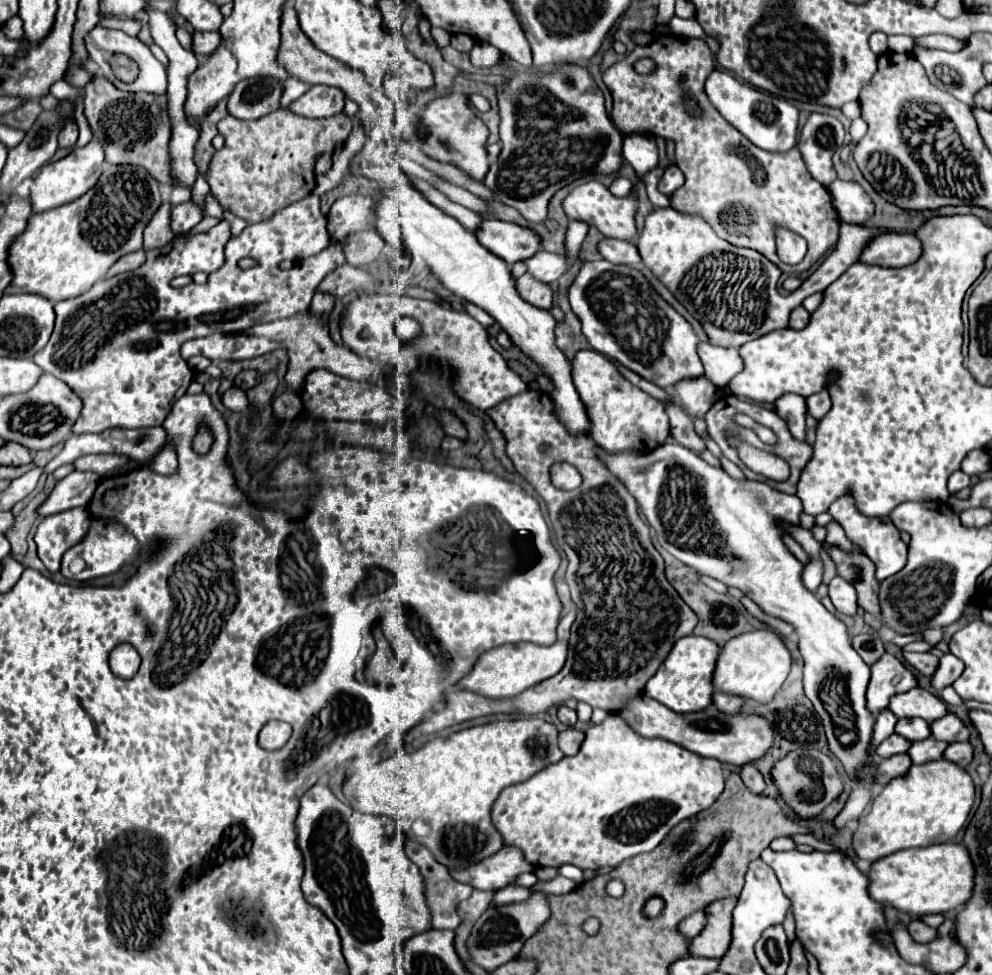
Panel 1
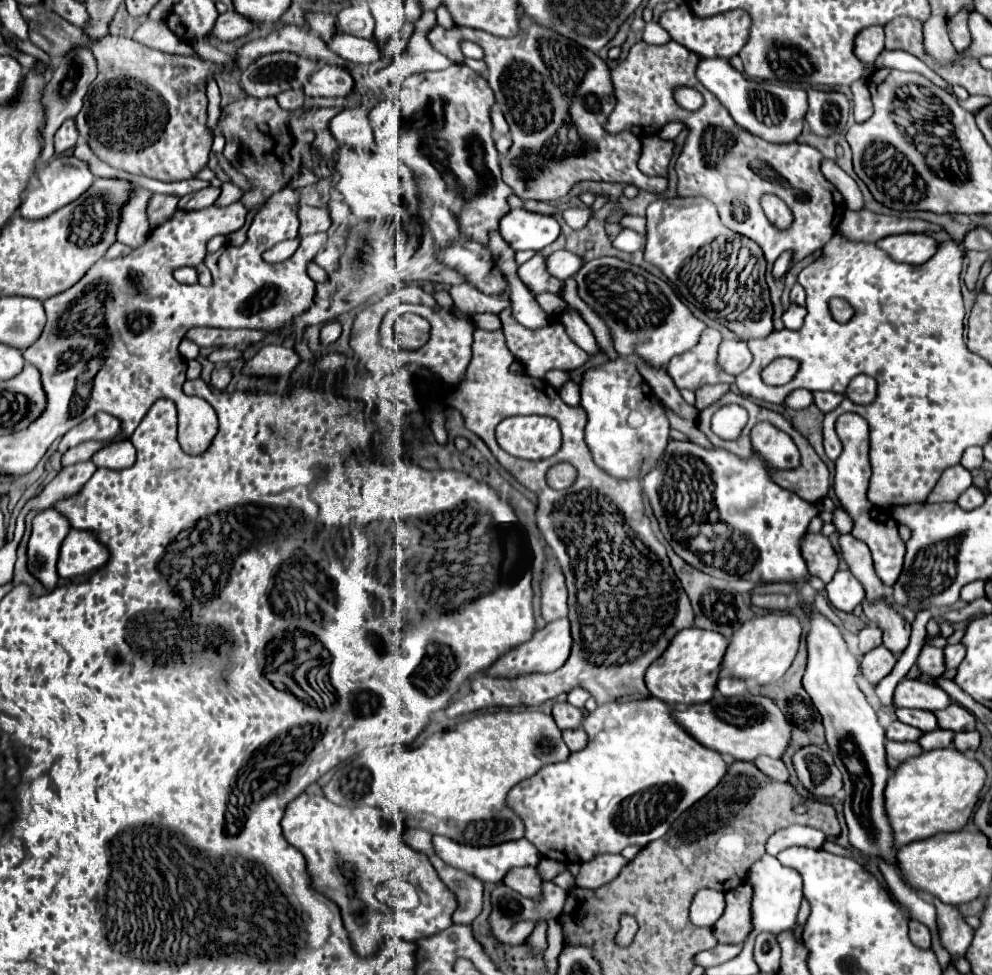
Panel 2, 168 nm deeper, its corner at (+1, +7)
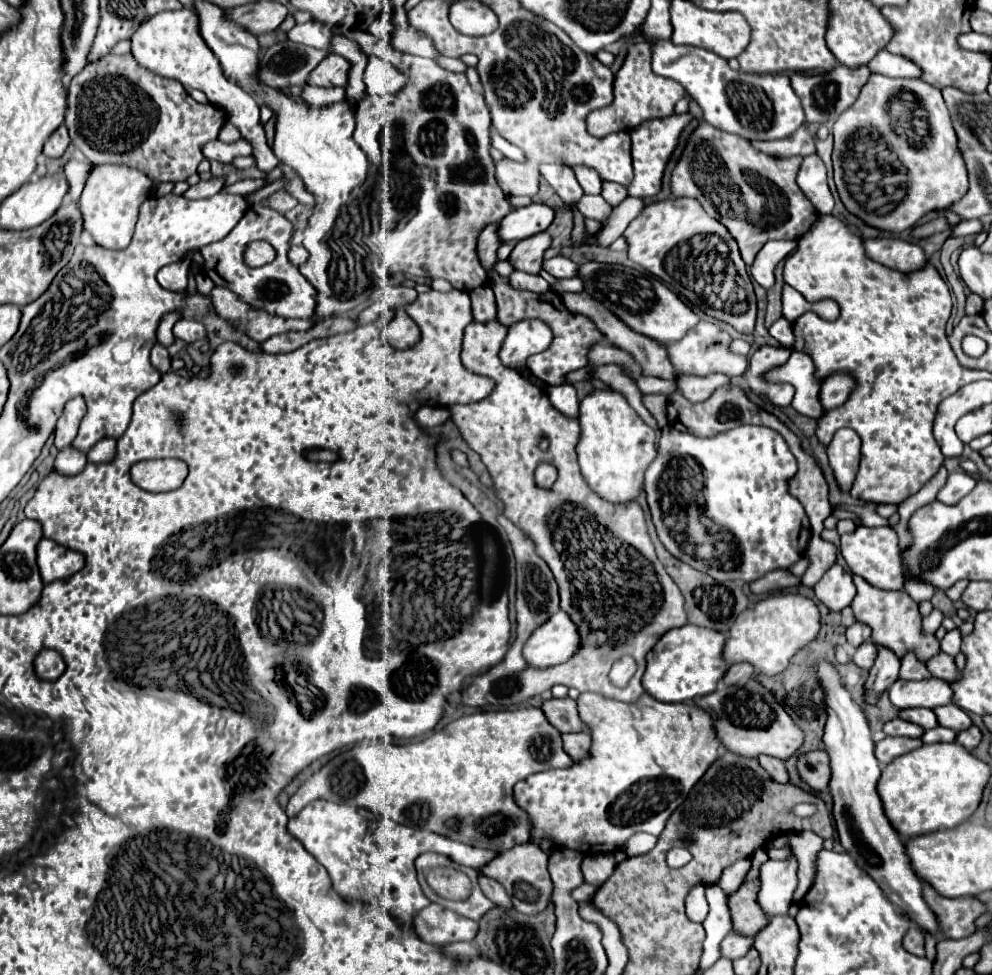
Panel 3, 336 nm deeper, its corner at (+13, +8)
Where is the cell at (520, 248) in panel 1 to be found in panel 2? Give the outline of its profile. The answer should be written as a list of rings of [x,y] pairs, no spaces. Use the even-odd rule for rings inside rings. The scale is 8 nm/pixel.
[[[516,208],[500,218],[498,232],[514,250],[540,252],[558,238],[560,226],[552,216],[532,214],[528,210]]]

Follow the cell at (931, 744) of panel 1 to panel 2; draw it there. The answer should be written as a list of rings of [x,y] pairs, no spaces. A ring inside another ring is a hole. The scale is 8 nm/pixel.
[[[932,730],[932,732],[922,734],[918,738],[918,744],[922,746],[924,752],[936,750],[936,748],[948,748],[948,746],[952,746],[952,736],[954,736],[954,732],[950,732],[950,730]]]

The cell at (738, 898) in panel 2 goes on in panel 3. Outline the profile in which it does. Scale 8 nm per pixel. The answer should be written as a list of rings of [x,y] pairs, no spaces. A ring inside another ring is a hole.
[[[760,847],[756,849],[756,853],[752,853],[750,859],[756,861],[756,869],[750,869],[740,889],[728,897],[734,931],[744,933],[744,935],[756,935],[760,929],[768,925],[768,915],[760,909],[760,905],[756,905],[756,893],[760,889],[758,871],[760,871],[760,865],[768,861],[768,853],[764,847]]]

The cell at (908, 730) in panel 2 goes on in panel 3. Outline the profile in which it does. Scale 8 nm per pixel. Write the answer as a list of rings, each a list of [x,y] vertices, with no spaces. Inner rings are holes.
[[[892,719],[884,725],[884,733],[892,737],[922,737],[924,729],[920,725],[908,723],[904,719]]]

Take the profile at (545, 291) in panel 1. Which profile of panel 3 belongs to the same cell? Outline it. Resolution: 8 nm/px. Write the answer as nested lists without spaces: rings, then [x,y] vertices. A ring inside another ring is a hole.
[[[542,231],[542,233],[536,233],[532,237],[526,237],[524,241],[516,243],[516,247],[512,249],[508,259],[514,265],[514,269],[538,275],[540,269],[542,269],[544,251],[550,247],[550,241],[552,241],[552,237],[548,235],[548,231]]]

